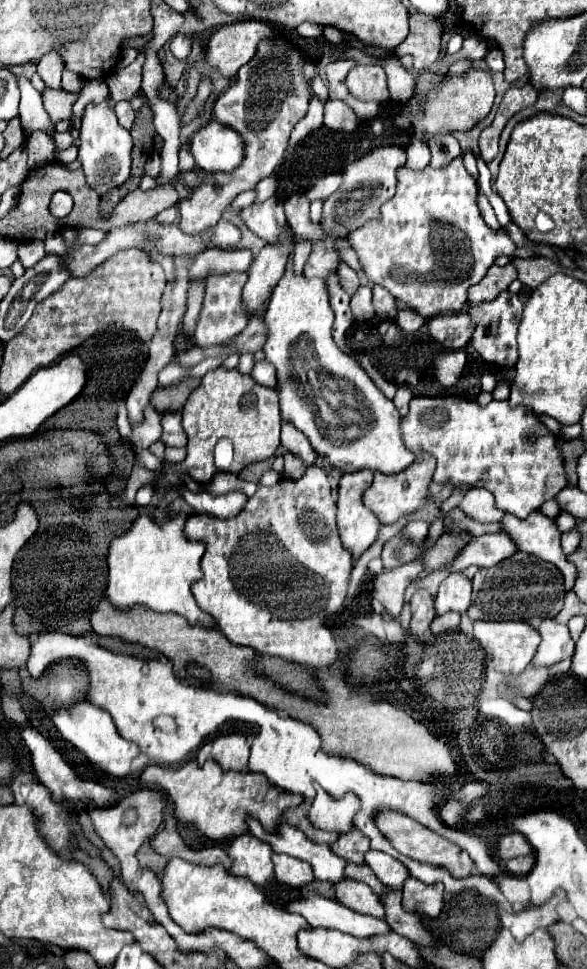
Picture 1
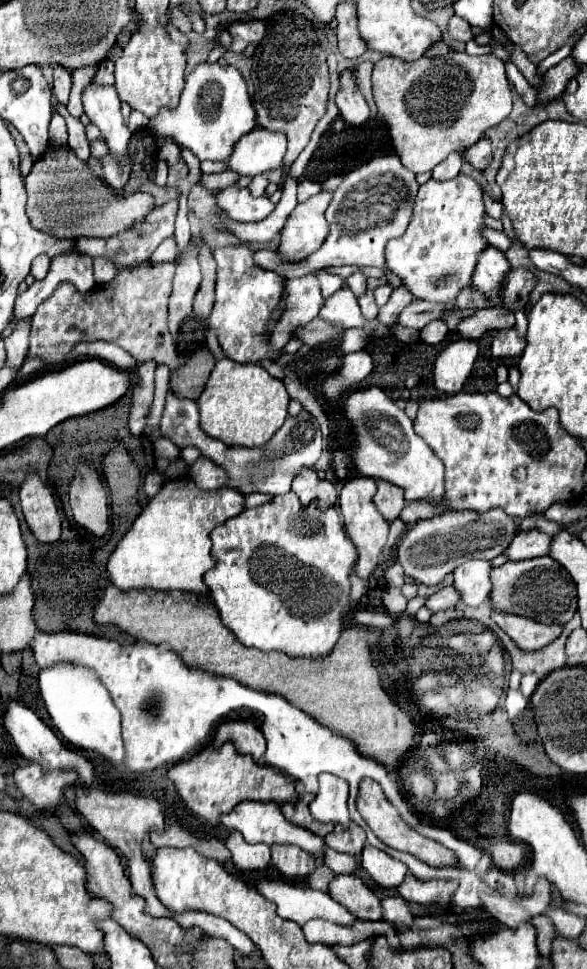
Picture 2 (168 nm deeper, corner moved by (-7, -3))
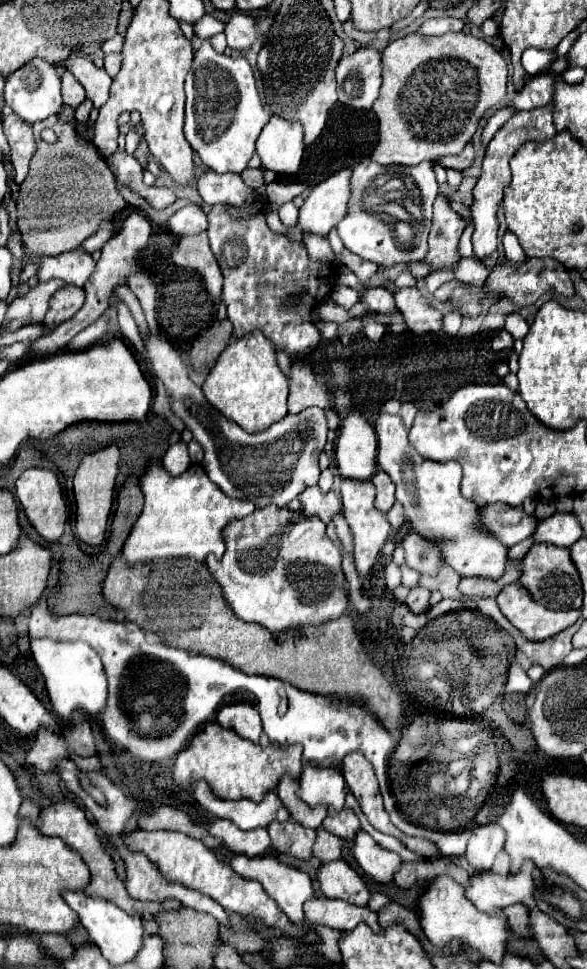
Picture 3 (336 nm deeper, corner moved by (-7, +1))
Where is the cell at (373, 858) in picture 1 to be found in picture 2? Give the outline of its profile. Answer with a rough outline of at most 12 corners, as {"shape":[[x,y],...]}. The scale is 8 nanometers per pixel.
{"shape":[[365,844],[361,866],[383,888],[397,888],[407,866]]}

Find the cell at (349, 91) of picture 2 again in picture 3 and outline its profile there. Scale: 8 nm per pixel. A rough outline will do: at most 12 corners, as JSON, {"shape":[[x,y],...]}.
{"shape":[[359,48],[337,64],[339,102],[369,110],[381,52]]}

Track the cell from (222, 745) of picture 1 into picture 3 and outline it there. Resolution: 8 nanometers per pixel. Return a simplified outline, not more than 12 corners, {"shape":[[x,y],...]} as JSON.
{"shape":[[251,704],[219,708],[217,722],[259,744],[259,712]]}

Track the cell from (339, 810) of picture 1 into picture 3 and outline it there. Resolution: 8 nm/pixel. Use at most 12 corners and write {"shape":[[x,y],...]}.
{"shape":[[305,764],[297,796],[311,808],[345,806],[337,768]]}

